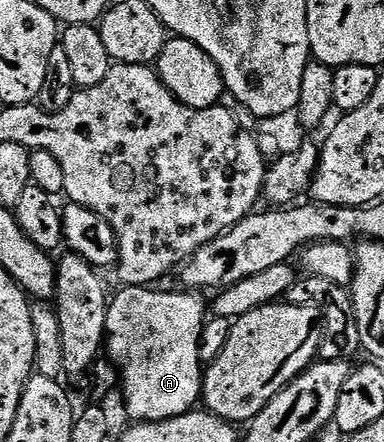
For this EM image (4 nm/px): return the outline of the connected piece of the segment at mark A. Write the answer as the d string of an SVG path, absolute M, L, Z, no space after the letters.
M122 287L119 293L113 294L110 302L110 310L106 316L106 340L105 348L110 349L109 360L116 366L120 374L120 388L122 387L122 397L126 400L126 413L134 423L145 423L148 421L167 421L173 417L179 417L185 413L191 412L194 405L203 400L204 397L204 362L200 353L202 343L202 329L208 320L208 305L202 302L203 294L198 291L181 291L182 293L157 293L154 287Z

